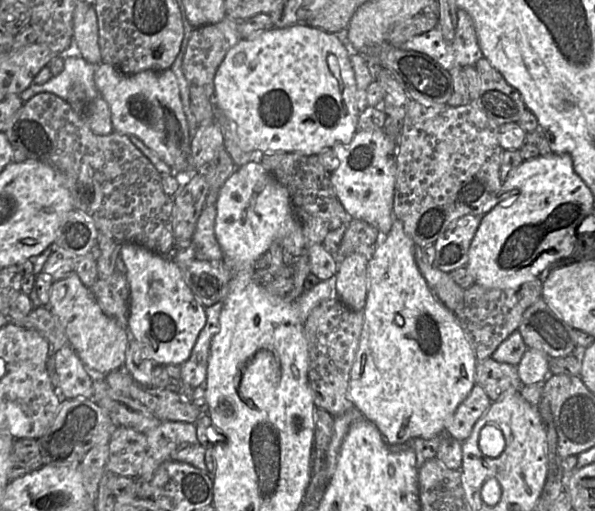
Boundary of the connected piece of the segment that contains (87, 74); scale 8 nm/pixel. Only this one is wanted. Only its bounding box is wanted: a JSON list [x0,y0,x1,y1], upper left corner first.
[19,53,100,103]

